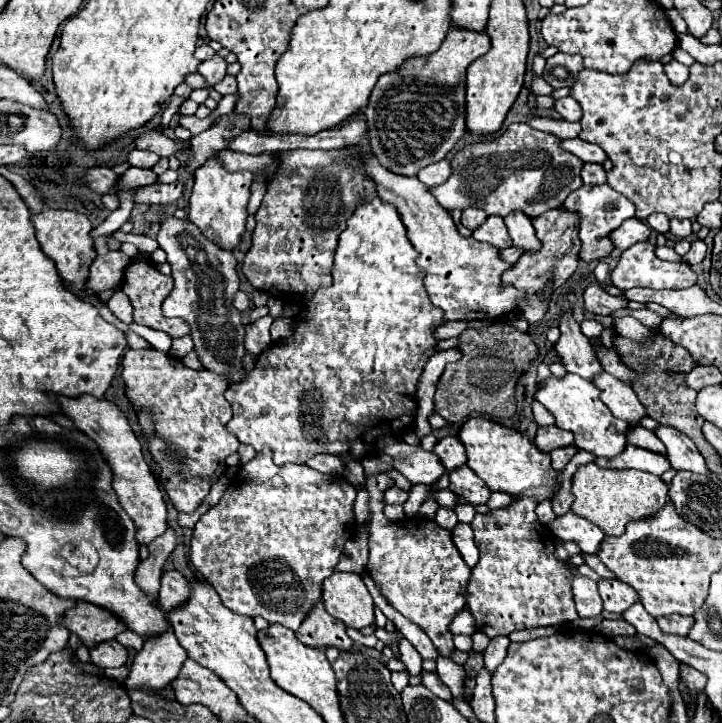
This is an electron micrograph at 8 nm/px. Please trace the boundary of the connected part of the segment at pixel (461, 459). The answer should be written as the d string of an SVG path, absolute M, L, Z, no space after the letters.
M451 435L437 441L433 453L439 455L439 459L441 459L441 463L445 465L447 471L453 471L453 469L457 469L459 465L463 465L467 461L461 441L457 437L451 437Z

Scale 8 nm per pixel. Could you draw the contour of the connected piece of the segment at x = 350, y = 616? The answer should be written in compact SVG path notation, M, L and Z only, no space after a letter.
M337 571L327 577L323 581L323 605L329 615L353 629L363 629L375 621L371 593L357 573Z

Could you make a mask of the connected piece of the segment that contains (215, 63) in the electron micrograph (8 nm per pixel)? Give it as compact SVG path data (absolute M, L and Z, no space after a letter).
M213 55L211 59L203 61L203 63L199 65L197 71L203 75L203 79L207 81L207 85L213 87L213 85L217 85L219 81L223 81L223 77L225 77L225 69L227 69L225 59L219 57L219 55Z

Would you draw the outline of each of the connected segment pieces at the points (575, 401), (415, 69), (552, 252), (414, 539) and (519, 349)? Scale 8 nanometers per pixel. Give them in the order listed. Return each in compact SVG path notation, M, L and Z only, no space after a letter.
M567 373L563 379L551 375L547 381L537 385L535 401L545 405L545 409L555 417L561 429L575 433L575 445L579 449L591 451L597 457L615 457L627 445L625 433L631 427L631 423L613 417L607 405L603 405L603 401L599 399L599 389L595 389L595 385L587 379L581 379L573 373Z
M451 27L449 33L447 33L447 37L445 37L445 41L441 43L441 47L439 47L435 53L431 53L431 55L427 55L427 57L409 57L407 61L403 61L403 65L401 65L395 73L385 73L383 77L379 77L379 81L377 81L371 97L369 97L367 111L363 111L363 113L365 113L367 125L369 125L371 151L377 155L377 159L379 159L379 163L381 163L383 167L387 167L389 171L399 173L399 175L415 175L415 173L417 173L419 169L423 169L425 165L429 165L429 163L433 163L433 161L441 161L441 159L453 149L453 145L457 143L457 139L459 139L461 135L465 135L465 131L467 131L467 125L465 125L465 73L467 73L467 67L469 67L477 57L481 57L481 55L485 55L485 53L489 51L489 43L491 43L491 39L489 39L485 33L475 33L473 29L455 29L455 27Z
M563 205L537 217L533 221L533 227L535 227L537 237L539 237L543 247L537 253L523 253L521 259L507 273L503 273L503 285L513 285L515 289L527 293L527 301L523 301L523 305L519 305L519 311L529 323L541 321L545 311L547 311L547 305L537 299L537 293L543 289L543 285L547 281L553 281L555 289L559 285L563 285L573 275L573 271L577 269L577 253L581 249L581 241L577 237L579 215L563 209Z
M379 473L367 477L369 491L369 511L371 511L371 535L369 535L369 565L367 571L387 603L417 623L433 641L437 651L447 657L453 645L453 633L449 629L453 617L465 607L467 583L471 577L471 567L463 561L457 547L451 541L451 531L441 529L437 523L427 519L407 519L391 523L383 515L381 495L389 489L393 481Z
M495 321L481 329L465 329L459 337L455 349L461 351L461 359L449 363L437 383L435 391L435 413L447 423L459 423L471 411L491 413L493 417L513 417L515 415L515 383L523 363L535 359L539 353L537 345L527 333L515 327Z

